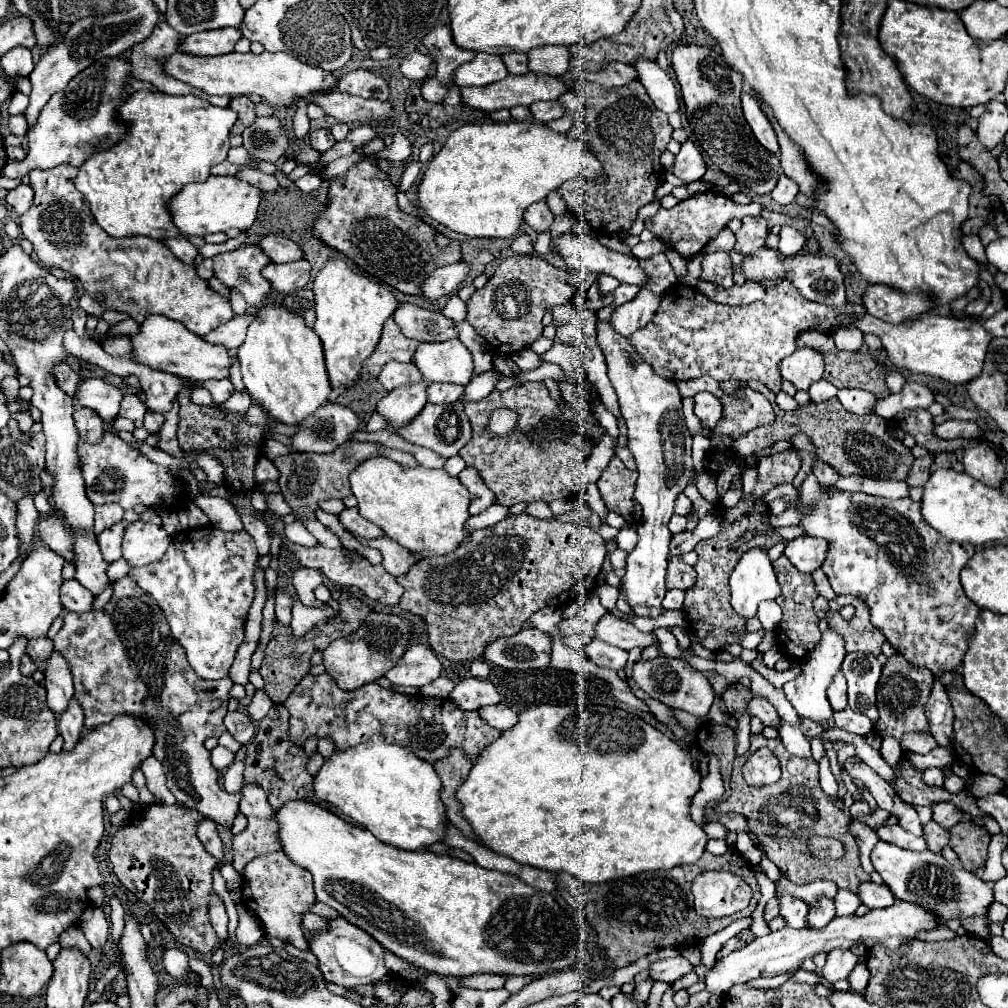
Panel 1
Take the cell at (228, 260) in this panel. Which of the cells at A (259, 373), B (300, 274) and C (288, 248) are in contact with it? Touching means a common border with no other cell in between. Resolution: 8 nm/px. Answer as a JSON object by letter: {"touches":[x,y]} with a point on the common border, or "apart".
{"A":{"touches":[262,305]},"B":{"touches":[265,277]},"C":{"touches":[264,251]}}

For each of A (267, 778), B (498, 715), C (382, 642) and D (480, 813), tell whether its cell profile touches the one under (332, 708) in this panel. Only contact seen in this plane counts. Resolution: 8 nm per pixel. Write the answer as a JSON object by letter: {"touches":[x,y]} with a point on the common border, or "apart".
{"A":{"touches":[288,727]},"B":{"touches":[488,723]},"C":{"touches":[344,689]},"D":{"touches":[487,746]}}

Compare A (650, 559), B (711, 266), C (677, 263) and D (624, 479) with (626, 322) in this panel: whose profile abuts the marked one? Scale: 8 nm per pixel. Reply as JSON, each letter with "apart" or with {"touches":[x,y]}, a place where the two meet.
{"A":{"touches":[616,329]},"B":"apart","C":"apart","D":"apart"}

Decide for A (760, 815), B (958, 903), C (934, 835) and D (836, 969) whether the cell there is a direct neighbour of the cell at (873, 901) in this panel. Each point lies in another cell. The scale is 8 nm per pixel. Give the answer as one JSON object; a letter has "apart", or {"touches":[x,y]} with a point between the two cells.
{"A":{"touches":[860,883]},"B":{"touches":[890,889]},"C":"apart","D":"apart"}

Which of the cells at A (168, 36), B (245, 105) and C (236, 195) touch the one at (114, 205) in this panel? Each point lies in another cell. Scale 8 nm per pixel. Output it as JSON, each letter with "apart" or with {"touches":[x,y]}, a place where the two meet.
{"A":{"touches":[193,95]},"B":{"touches":[236,117]},"C":{"touches":[175,196]}}

